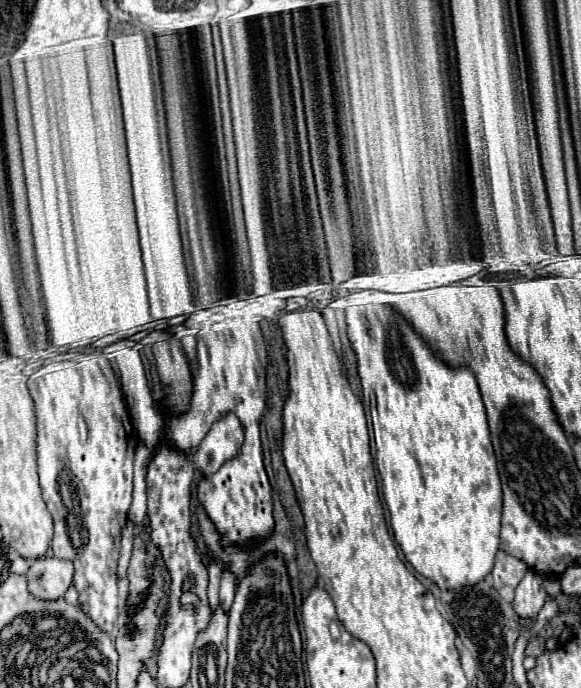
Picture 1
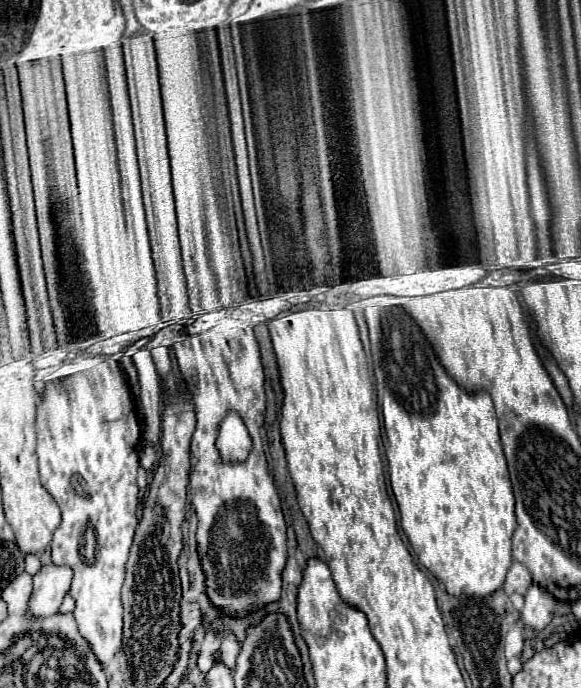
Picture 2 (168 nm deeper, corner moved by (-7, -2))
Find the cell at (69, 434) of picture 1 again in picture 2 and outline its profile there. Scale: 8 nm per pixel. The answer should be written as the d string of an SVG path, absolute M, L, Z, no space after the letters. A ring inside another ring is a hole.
M106 356L94 368L68 376L60 382L48 382L36 414L40 482L62 510L62 524L52 536L52 562L68 564L74 570L70 596L76 600L74 618L80 634L90 642L96 658L106 668L122 646L122 582L132 546L136 518L136 474L140 468L140 426L136 404L128 380L112 356Z

